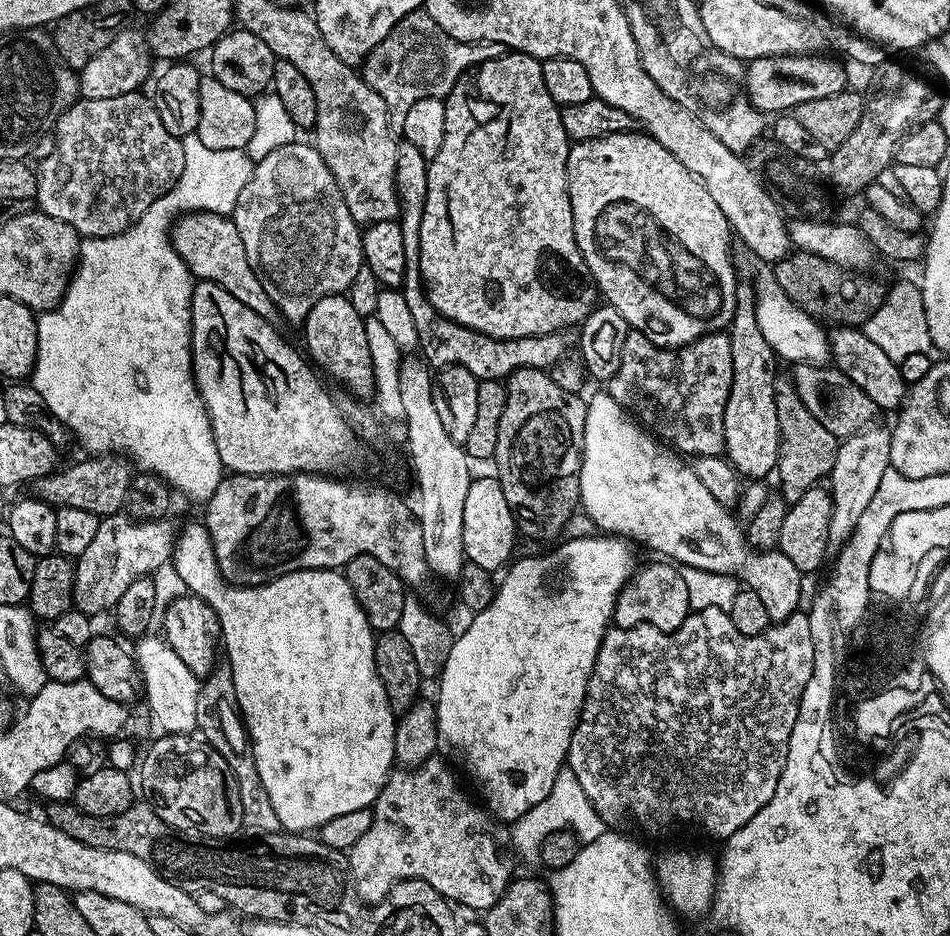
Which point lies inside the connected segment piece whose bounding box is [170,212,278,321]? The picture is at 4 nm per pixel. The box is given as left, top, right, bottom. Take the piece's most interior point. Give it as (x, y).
(210, 245)

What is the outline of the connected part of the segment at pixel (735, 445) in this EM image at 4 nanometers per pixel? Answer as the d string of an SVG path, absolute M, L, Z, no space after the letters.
M737 283L734 314L727 329L732 351L732 385L724 411L724 451L726 459L741 477L764 476L780 462L778 409L774 406L774 382L778 357L770 342L758 330L756 289L751 283Z

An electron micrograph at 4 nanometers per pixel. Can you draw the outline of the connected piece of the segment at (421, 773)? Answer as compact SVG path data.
M433 758L411 770L393 771L371 807L370 830L366 830L366 834L362 834L362 838L358 838L358 842L347 849L346 872L350 880L352 876L351 887L355 895L365 905L376 906L385 901L398 882L421 880L434 886L434 890L438 890L438 894L453 905L461 904L464 908L473 908L477 914L483 914L496 905L498 898L502 898L512 883L514 849L510 843L509 829L489 815L481 805L480 809L460 789L459 782L443 762L443 759Z

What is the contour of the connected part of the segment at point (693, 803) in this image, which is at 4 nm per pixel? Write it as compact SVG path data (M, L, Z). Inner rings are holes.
M702 609L693 611L682 622L682 626L673 632L660 632L648 624L639 624L637 628L609 628L602 638L590 682L586 686L586 698L580 711L580 721L576 723L574 734L570 738L566 767L574 770L586 798L600 815L601 821L612 830L628 830L631 824L637 824L648 832L660 832L671 824L693 824L701 828L708 836L727 838L733 836L778 790L778 778L782 766L786 766L786 754L790 746L790 734L798 718L798 706L806 682L814 670L814 638L810 634L810 622L807 615L797 614L788 620L773 623L766 631L757 636L744 636L739 633L732 616L721 609Z

